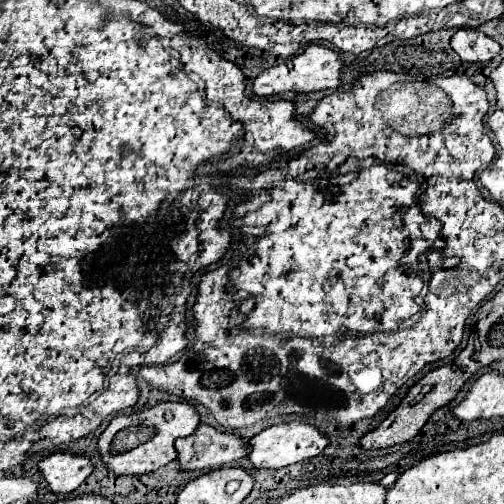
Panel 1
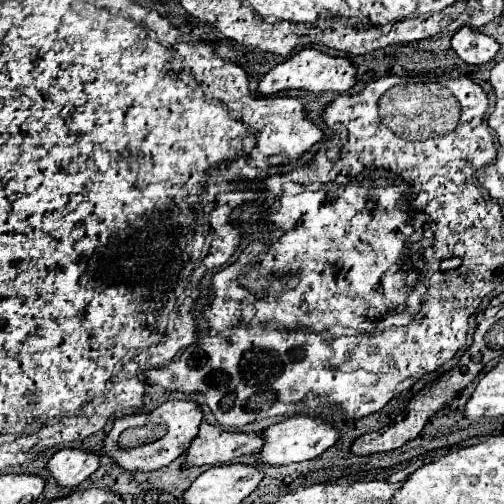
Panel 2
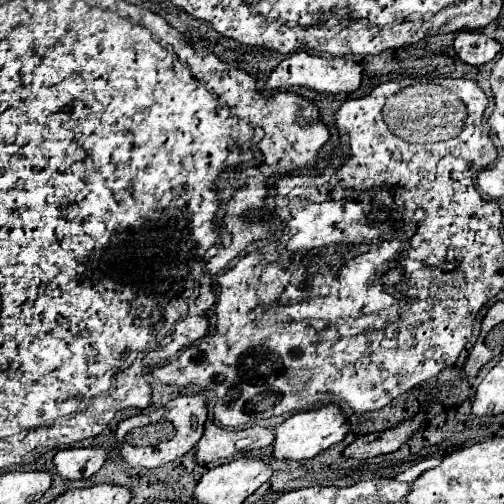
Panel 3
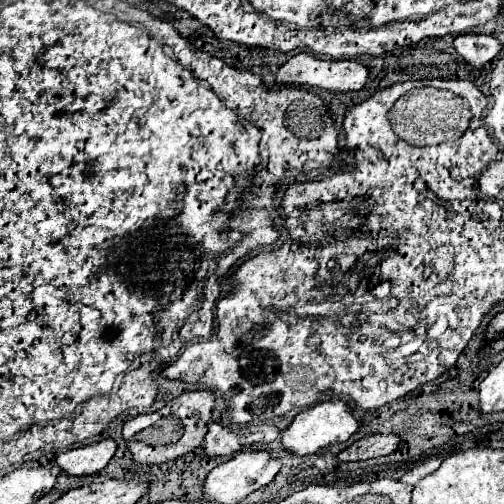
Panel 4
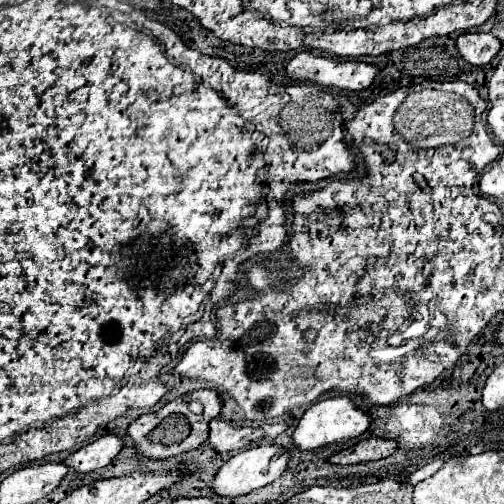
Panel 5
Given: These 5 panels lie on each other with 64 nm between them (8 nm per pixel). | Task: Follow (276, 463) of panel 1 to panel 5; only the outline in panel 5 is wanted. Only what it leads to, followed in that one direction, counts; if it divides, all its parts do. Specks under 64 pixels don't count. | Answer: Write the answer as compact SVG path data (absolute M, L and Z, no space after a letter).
M334 396L306 410L306 414L300 418L300 424L294 430L294 444L300 450L314 450L326 444L344 444L352 438L362 436L370 428L370 424L372 416L368 412L362 412L348 396Z

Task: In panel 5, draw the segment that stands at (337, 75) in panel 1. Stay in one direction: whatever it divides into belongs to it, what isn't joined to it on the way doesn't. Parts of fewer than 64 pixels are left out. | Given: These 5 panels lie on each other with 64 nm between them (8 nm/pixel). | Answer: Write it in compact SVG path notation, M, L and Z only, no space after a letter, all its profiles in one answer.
M300 52L292 58L286 68L292 80L316 82L322 86L334 86L344 90L364 90L374 82L376 68L372 64L356 62L356 60L338 60L324 58L310 52Z

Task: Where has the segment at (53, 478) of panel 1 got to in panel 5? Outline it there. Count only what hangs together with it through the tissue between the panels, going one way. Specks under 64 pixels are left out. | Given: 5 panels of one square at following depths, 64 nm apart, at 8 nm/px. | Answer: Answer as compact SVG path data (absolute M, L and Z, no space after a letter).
M104 434L100 436L98 440L86 444L84 448L76 450L74 454L70 454L64 464L80 474L86 474L86 472L94 472L94 470L100 470L104 466L108 466L116 454L124 448L124 440L116 434Z

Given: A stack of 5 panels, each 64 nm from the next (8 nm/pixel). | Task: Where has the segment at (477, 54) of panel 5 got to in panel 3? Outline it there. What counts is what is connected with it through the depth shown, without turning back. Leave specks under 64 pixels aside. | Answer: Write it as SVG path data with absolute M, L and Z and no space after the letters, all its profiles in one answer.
M460 32L454 40L454 50L466 64L482 66L490 62L502 46L482 32Z

